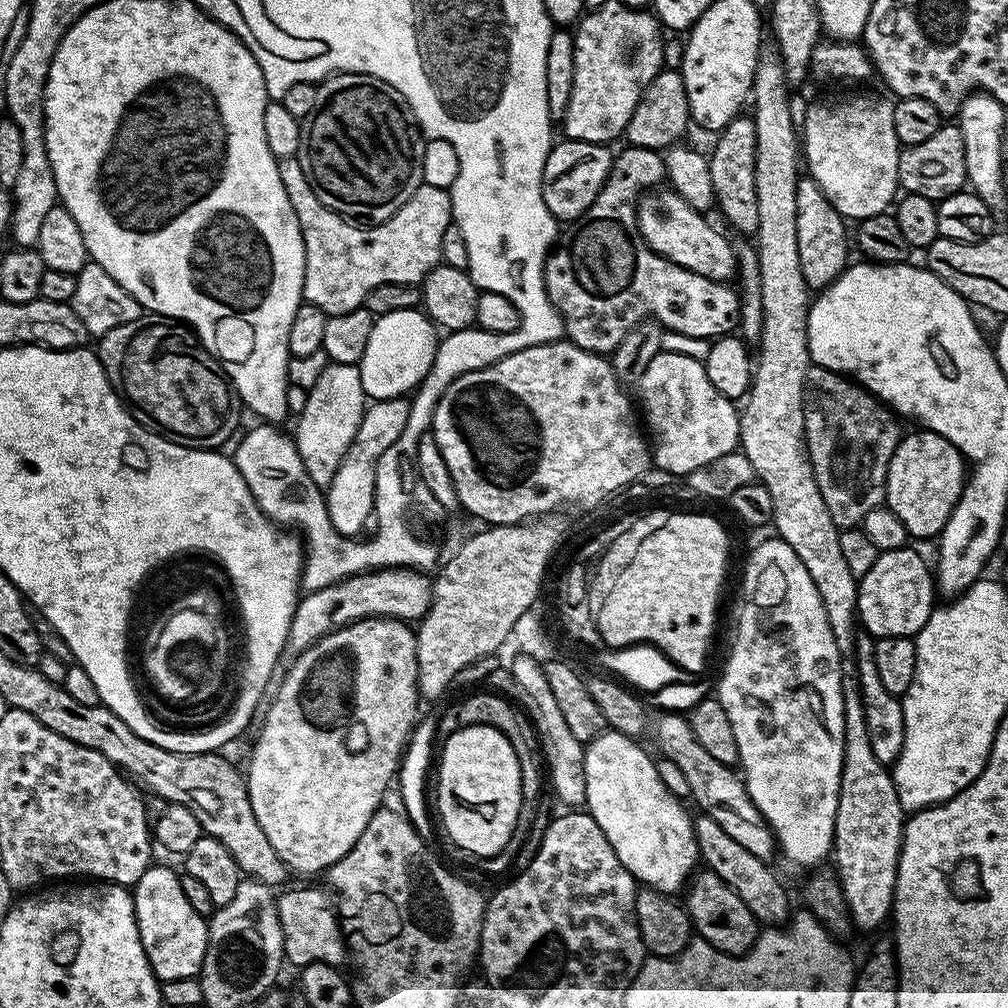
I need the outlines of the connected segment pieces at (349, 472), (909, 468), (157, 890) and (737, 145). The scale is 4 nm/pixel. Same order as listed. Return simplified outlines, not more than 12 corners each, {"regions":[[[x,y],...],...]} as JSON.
{"regions":[[[372,400],[326,489],[330,522],[359,537],[373,519],[378,458],[411,403]],[[936,432],[894,450],[886,507],[909,537],[939,537],[966,461]],[[172,868],[138,878],[142,950],[156,979],[199,977],[208,920]],[[741,114],[710,151],[715,203],[741,237],[758,230],[756,124]]]}

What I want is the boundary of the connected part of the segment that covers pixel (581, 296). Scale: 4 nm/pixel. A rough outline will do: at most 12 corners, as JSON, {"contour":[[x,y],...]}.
{"contour":[[624,146],[544,261],[564,336],[610,354],[635,324],[707,341],[740,293],[660,256],[637,203],[664,179]]}

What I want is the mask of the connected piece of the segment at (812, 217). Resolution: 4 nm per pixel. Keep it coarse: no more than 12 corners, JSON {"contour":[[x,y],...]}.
{"contour":[[810,178],[798,182],[798,259],[809,289],[849,267],[850,232]]}

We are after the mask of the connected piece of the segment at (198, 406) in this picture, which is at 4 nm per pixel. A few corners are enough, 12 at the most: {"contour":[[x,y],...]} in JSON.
{"contour":[[142,314],[94,351],[126,411],[219,449],[241,409],[187,324]]}

